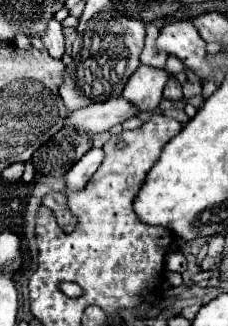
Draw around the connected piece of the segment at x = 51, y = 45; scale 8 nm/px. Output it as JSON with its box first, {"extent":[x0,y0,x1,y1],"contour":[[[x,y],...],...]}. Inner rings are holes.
{"extent":[39,21,65,57],"contour":[[[49,21],[47,29],[39,35],[41,43],[45,45],[45,49],[49,51],[51,57],[59,57],[65,51],[65,43],[63,43],[63,33],[61,33],[61,23],[59,21]]]}

